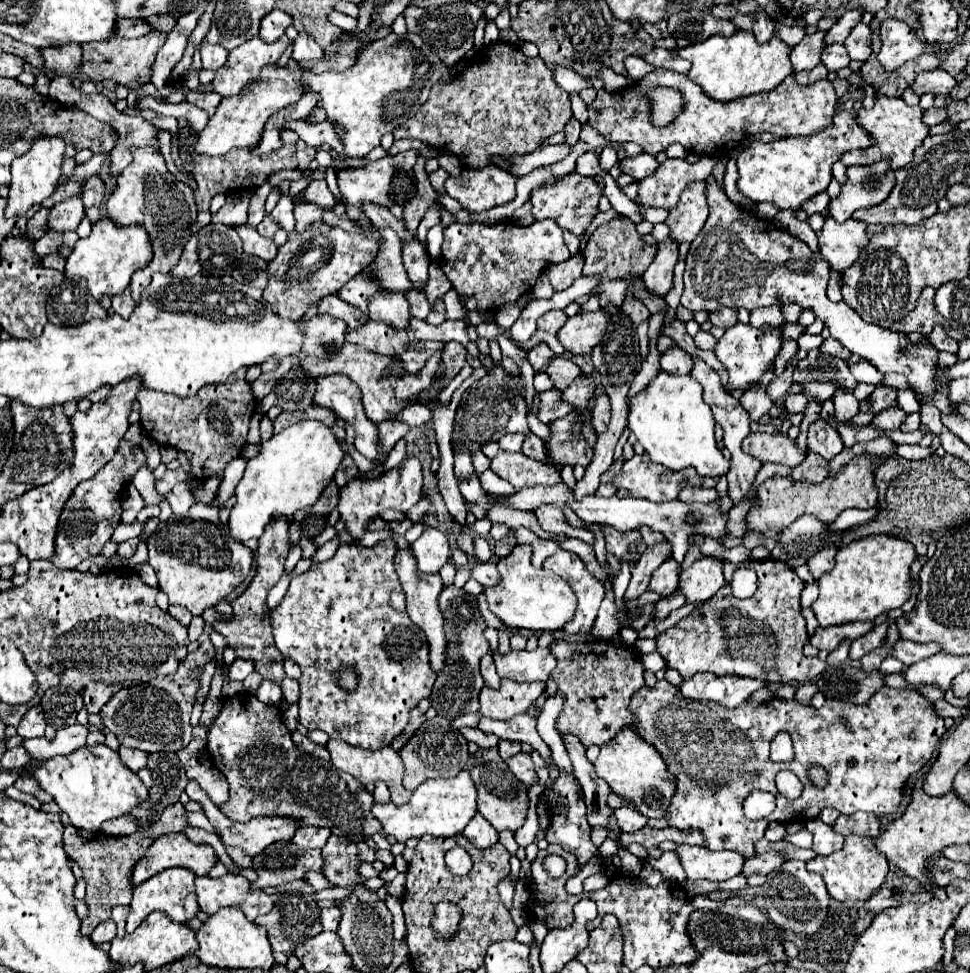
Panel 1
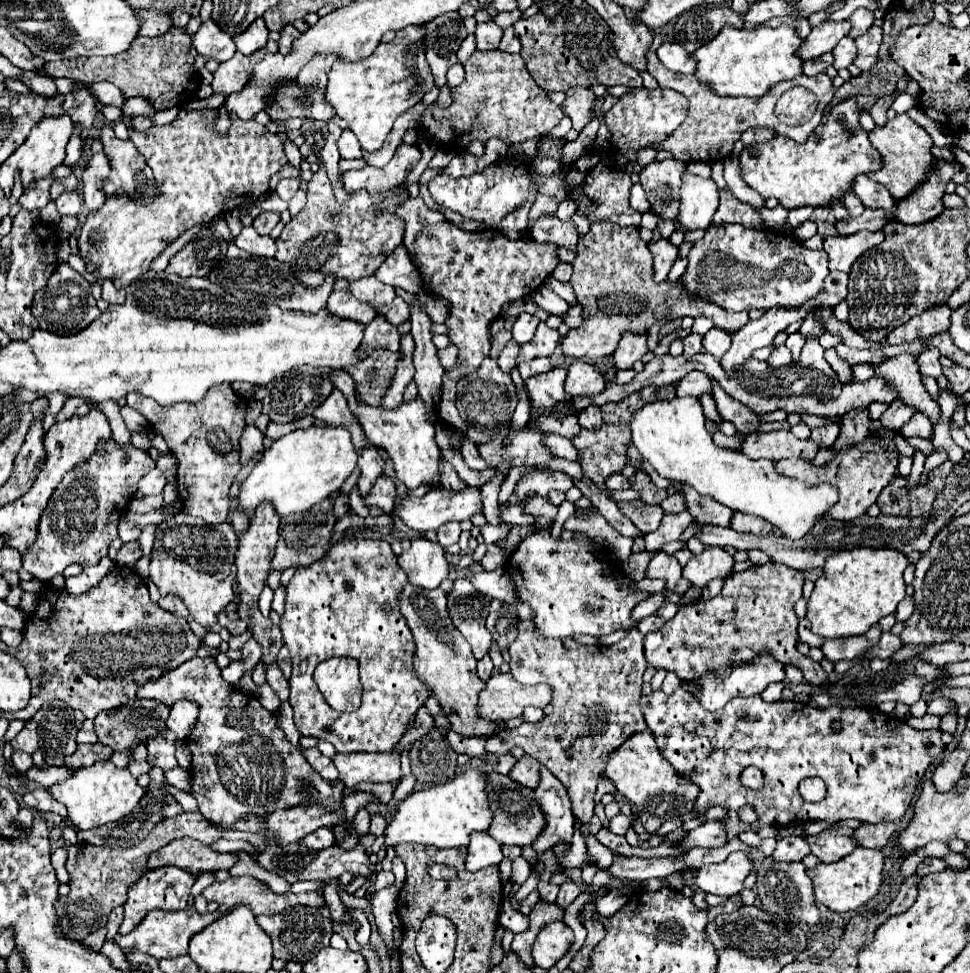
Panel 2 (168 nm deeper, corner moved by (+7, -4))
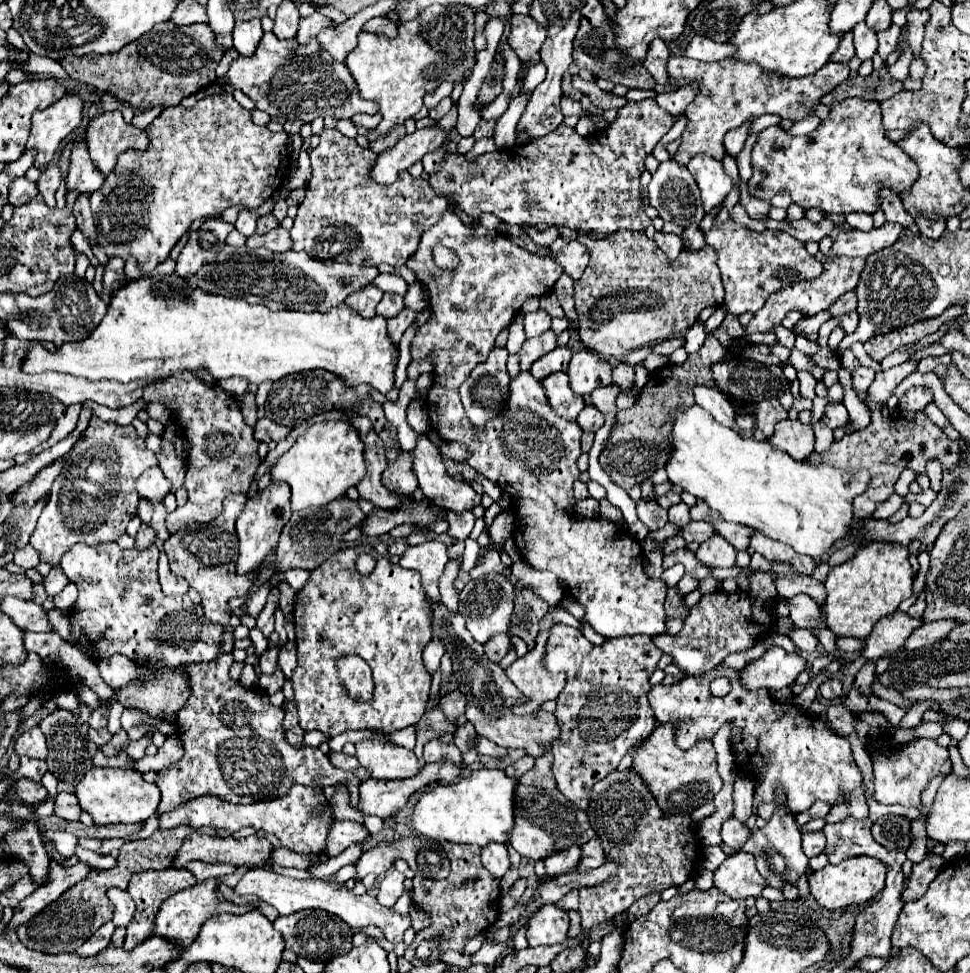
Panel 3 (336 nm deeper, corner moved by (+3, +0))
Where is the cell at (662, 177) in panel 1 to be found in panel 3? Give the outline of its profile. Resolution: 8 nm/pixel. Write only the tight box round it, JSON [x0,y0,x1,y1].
[429,99,675,239]

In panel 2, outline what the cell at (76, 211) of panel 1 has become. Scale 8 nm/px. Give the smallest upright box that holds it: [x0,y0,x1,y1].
[55,193,81,215]

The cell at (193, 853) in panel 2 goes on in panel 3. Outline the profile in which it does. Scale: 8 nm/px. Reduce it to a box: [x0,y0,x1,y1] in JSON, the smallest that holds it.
[173,833,275,867]

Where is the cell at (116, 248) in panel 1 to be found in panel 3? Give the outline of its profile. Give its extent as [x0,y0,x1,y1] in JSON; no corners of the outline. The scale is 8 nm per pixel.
[91,93,289,273]

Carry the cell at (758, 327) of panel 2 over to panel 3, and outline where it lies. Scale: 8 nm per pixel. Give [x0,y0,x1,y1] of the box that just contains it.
[745,257,865,333]

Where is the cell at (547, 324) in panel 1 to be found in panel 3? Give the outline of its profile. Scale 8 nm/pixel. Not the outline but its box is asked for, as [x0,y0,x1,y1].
[519,329,557,371]

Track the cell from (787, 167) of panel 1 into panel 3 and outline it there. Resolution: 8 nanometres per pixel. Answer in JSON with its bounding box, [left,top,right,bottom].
[749,97,919,213]

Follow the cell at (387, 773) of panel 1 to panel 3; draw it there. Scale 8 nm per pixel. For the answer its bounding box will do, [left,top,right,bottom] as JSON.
[355,739,421,779]

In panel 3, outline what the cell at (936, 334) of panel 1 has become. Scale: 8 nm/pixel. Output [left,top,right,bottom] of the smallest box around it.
[917,355,951,373]

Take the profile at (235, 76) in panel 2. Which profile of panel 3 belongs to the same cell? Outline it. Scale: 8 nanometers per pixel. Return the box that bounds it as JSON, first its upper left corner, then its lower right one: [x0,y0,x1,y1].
[225,33,377,123]

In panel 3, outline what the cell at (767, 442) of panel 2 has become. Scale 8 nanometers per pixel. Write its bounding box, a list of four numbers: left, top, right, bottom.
[769,419,815,461]

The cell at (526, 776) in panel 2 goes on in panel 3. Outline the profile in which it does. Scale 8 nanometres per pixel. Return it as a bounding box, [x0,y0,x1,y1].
[521,753,555,789]

